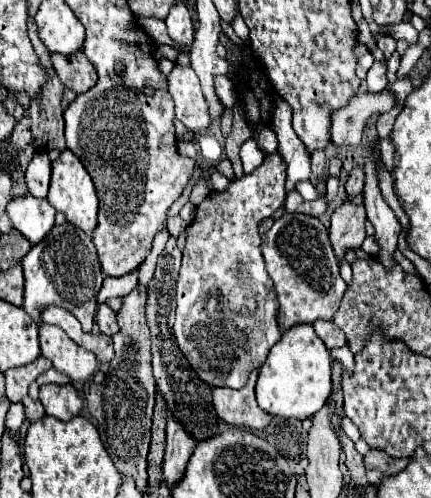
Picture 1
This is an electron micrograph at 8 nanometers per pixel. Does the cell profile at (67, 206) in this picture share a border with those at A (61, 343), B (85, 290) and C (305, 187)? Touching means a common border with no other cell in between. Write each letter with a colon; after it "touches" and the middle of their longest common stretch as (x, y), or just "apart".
A: apart
B: touches (78, 227)
C: apart

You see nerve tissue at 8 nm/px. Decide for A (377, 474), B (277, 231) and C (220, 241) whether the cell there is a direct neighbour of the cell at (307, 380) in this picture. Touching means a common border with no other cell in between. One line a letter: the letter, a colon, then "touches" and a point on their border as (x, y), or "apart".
A: apart
B: touches (297, 324)
C: touches (270, 350)

